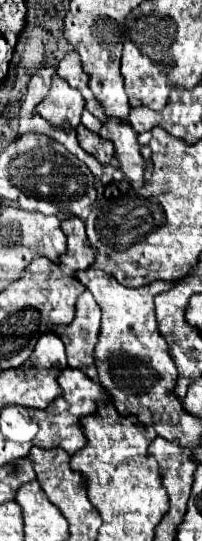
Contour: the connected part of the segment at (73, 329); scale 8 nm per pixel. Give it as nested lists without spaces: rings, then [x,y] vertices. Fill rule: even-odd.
[[[85,290],[75,304],[75,320],[67,326],[59,326],[59,330],[51,330],[65,344],[67,366],[81,370],[91,380],[97,380],[93,348],[99,334],[99,322],[101,310],[91,298],[91,292]]]

